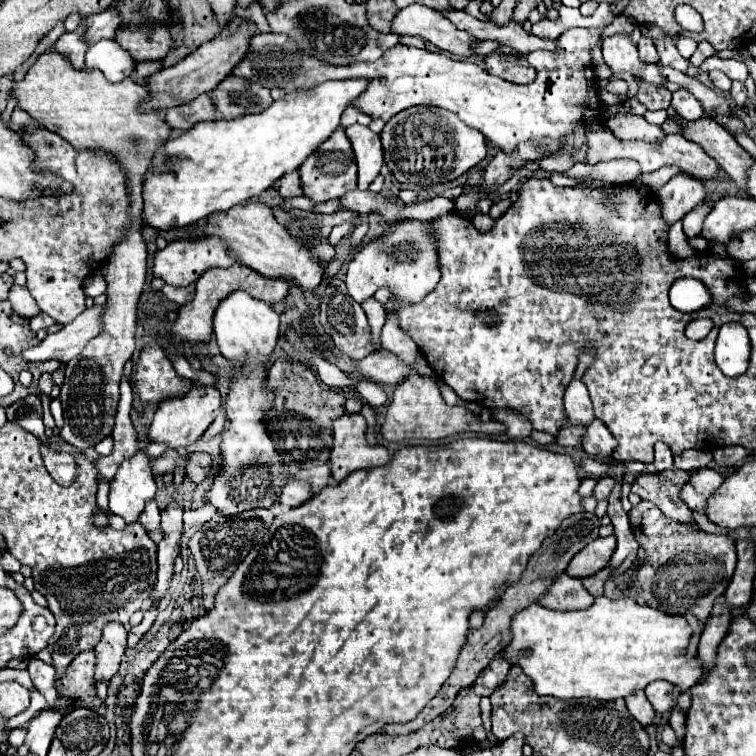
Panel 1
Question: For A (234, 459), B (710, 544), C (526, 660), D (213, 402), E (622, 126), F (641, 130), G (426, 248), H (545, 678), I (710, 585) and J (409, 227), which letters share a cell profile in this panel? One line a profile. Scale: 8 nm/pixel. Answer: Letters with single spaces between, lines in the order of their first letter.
A
B I
C H
D
E F
G J

